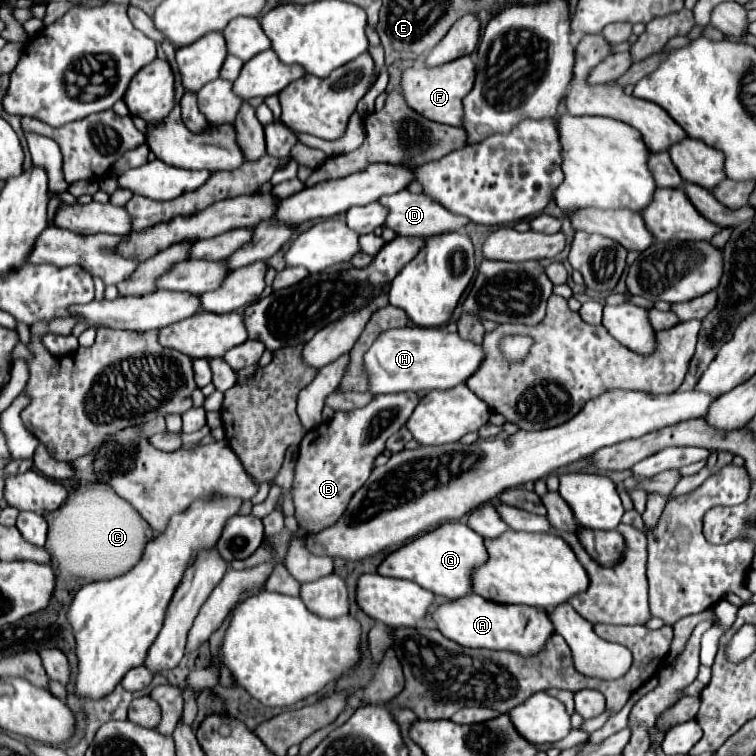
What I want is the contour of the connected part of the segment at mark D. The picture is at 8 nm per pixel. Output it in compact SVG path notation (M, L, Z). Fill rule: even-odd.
M400 190L396 194L390 196L382 196L380 202L390 208L390 216L386 218L386 226L396 230L398 236L438 236L444 232L458 232L464 230L466 224L470 220L462 218L462 216L454 216L452 212L448 212L442 204L438 204L436 200L432 200L428 194L412 194L408 190Z

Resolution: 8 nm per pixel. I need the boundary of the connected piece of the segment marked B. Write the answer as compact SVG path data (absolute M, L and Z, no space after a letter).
M414 392L378 394L366 408L336 412L330 422L306 432L298 446L300 454L292 480L292 502L298 526L306 528L308 534L316 534L340 520L354 492L368 480L374 460L384 452L386 440L408 422L416 404L418 396Z

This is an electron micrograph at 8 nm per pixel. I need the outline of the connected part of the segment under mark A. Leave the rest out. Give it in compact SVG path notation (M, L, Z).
M468 594L458 600L450 600L440 604L432 620L436 622L436 628L450 640L468 646L468 648L492 648L492 650L512 650L522 656L536 654L544 648L546 640L552 636L554 628L548 620L546 610L524 606L524 604L496 604L490 600L484 600L478 594Z

